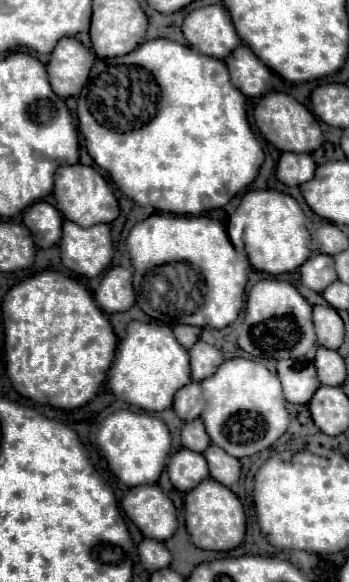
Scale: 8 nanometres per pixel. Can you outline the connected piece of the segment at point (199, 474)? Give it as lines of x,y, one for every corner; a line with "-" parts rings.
191,449
177,451
169,461
167,473
173,487
177,487
179,491
191,491
195,485
199,485
199,481
209,477
205,457

